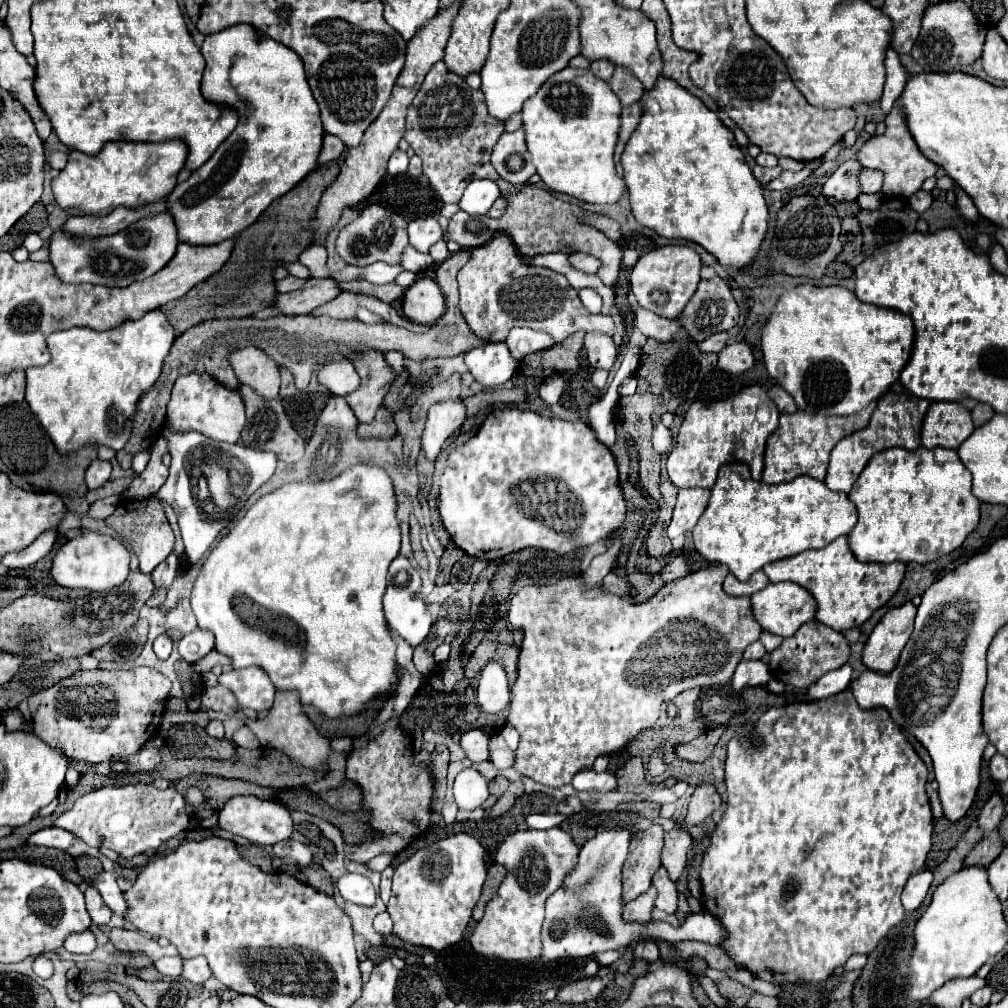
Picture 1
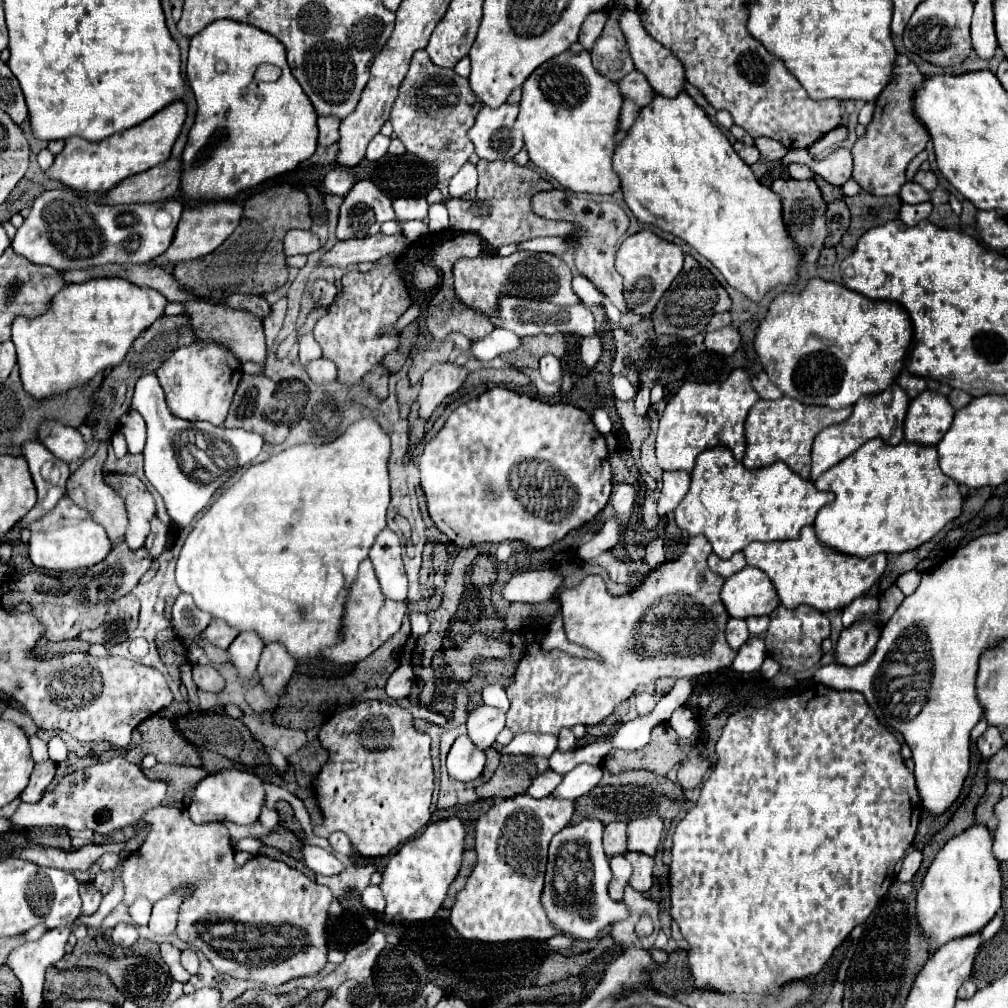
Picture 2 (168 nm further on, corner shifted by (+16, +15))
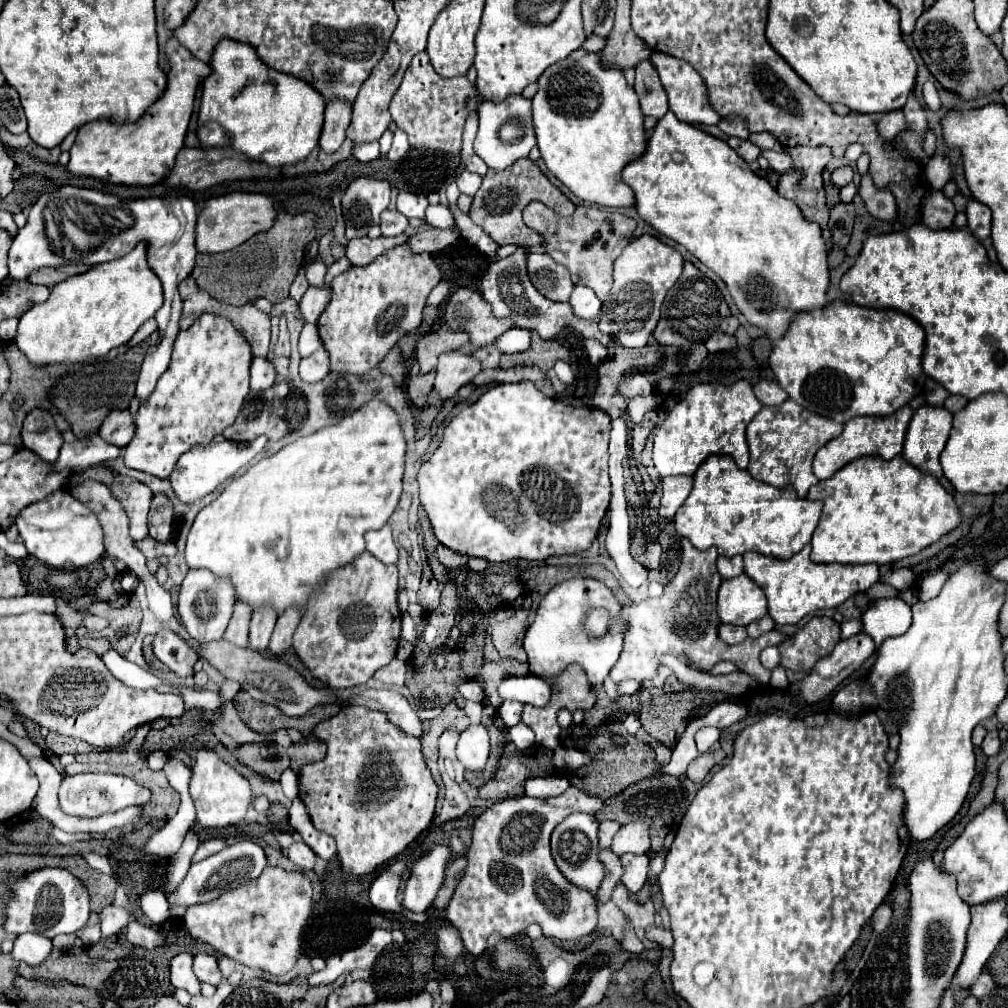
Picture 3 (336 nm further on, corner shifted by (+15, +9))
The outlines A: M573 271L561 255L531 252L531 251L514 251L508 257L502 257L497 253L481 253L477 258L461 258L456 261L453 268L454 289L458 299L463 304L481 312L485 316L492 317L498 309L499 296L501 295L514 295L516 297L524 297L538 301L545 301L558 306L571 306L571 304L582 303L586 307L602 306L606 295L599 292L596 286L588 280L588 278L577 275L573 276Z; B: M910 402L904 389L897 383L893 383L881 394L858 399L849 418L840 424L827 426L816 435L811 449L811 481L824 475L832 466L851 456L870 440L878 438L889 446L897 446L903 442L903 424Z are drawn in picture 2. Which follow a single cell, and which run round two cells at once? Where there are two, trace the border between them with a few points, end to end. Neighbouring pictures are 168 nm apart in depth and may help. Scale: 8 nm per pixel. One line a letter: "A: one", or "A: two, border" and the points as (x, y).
A: two, border (573, 276), (570, 283), (580, 302)
B: one

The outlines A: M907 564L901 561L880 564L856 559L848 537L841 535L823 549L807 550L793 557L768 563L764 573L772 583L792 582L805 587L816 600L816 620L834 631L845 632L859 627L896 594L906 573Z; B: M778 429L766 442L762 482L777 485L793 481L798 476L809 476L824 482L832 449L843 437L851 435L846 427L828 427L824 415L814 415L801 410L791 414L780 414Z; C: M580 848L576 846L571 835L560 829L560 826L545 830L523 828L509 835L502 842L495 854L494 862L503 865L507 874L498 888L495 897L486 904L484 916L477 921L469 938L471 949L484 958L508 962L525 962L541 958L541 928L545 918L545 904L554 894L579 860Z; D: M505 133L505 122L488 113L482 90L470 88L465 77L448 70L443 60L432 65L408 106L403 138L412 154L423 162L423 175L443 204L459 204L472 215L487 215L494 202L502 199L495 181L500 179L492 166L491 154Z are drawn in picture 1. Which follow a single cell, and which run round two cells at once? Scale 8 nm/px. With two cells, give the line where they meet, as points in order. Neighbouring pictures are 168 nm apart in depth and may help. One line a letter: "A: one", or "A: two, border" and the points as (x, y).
A: one
B: one
C: one
D: two, border (494, 182), (489, 178), (472, 180), (465, 187), (459, 203)

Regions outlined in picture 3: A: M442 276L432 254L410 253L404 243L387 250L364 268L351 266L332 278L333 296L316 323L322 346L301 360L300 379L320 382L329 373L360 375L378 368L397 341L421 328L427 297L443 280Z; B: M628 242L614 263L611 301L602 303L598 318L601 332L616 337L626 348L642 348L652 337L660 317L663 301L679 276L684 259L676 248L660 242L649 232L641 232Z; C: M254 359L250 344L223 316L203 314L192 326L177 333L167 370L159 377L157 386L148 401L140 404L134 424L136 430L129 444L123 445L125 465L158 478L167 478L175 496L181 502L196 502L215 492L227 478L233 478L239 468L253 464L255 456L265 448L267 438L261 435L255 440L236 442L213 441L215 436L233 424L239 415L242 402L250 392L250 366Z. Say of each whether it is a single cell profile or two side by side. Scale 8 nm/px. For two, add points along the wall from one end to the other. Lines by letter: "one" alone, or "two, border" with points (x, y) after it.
A: two, border (322, 344), (329, 358), (330, 372)
B: one
C: two, border (212, 441), (203, 444), (193, 444), (176, 460), (168, 477)

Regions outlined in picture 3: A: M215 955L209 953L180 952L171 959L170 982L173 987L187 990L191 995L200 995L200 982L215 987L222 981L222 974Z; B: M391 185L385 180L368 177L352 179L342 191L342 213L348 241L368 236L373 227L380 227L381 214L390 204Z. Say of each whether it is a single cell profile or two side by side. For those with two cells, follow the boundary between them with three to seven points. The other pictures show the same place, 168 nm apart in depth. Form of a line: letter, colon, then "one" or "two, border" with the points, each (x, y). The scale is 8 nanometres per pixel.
A: two, border (194, 954), (191, 961), (191, 969), (200, 981)
B: one

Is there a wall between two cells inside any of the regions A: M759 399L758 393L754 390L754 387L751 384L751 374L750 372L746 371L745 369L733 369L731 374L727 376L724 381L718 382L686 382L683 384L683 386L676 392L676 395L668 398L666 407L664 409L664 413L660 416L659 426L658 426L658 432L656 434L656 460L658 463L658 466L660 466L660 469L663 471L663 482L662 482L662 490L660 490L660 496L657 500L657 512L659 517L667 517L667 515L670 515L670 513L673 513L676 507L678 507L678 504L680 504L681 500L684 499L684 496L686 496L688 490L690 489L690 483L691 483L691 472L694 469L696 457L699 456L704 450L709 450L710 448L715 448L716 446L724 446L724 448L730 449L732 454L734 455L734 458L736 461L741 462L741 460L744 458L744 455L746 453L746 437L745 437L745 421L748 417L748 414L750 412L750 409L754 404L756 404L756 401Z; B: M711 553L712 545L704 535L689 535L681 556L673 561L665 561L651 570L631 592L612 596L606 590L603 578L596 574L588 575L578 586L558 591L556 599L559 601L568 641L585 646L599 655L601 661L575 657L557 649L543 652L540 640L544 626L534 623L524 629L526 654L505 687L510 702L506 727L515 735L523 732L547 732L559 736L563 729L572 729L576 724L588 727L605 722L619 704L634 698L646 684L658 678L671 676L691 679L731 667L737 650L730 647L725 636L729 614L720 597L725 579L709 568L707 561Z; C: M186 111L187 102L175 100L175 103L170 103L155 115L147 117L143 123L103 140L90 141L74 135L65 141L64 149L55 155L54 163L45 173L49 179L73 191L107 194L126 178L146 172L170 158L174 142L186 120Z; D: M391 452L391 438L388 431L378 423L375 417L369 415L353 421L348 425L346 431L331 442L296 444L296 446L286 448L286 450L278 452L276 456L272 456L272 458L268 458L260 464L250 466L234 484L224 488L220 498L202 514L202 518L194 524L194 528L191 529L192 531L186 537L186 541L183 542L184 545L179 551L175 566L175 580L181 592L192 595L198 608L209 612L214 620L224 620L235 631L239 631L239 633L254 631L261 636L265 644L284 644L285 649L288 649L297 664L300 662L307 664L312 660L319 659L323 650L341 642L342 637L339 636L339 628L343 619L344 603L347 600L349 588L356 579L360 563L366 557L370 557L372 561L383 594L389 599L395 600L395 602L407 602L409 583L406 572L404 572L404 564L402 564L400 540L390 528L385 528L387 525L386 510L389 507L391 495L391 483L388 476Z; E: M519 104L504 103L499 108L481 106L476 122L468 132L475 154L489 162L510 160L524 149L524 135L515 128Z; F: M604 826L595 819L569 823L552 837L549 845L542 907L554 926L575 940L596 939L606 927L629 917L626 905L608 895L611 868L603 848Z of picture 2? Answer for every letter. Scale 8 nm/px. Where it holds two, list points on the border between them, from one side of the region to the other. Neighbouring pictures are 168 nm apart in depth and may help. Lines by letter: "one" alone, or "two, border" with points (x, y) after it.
A: two, border (663, 471), (684, 470), (690, 473)
B: one
C: one
D: two, border (384, 528), (375, 536), (369, 548), (369, 556)
E: one
F: one

